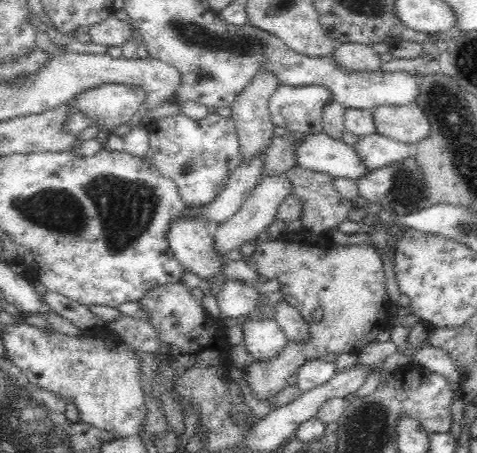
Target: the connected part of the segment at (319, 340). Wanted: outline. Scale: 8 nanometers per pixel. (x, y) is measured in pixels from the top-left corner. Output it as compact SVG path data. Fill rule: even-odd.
M304 230L289 232L284 239L268 240L260 238L256 241L256 249L252 253L257 263L259 273L268 281L278 281L280 290L285 300L295 307L304 322L308 324L308 339L306 341L288 340L282 347L282 351L274 359L256 359L247 367L246 381L258 399L266 399L270 395L276 395L288 384L288 377L294 377L298 367L306 360L321 358L326 354L349 353L358 355L362 347L370 341L376 340L378 328L376 322L381 314L387 314L390 306L384 283L383 261L374 247L366 244L351 246L335 246L326 243L320 237L314 245L314 239ZM316 307L322 307L324 313L320 322L312 320L312 311Z

